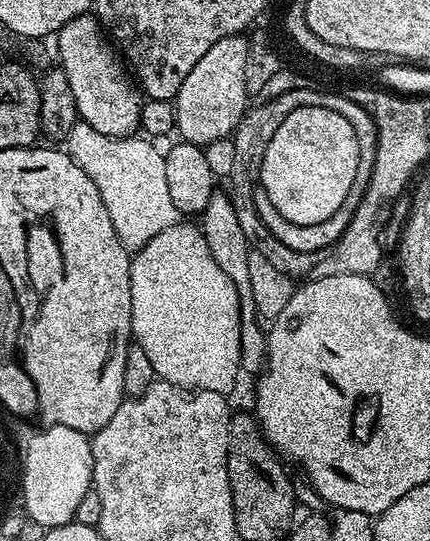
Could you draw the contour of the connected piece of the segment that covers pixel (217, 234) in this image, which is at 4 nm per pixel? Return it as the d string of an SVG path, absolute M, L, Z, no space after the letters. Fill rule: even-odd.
M215 191L212 199L208 199L208 207L200 214L200 228L208 243L208 251L212 251L212 259L216 259L220 271L232 279L240 299L240 363L241 372L261 374L266 367L266 335L267 330L258 316L256 299L252 299L252 279L248 279L248 255L252 245L246 236L248 230L242 219L236 215L234 202L226 191ZM262 325L263 329L262 329Z

